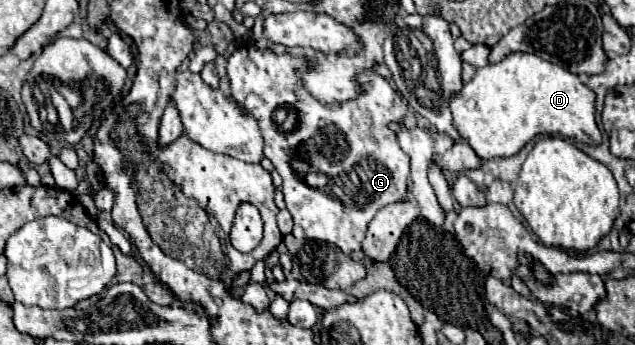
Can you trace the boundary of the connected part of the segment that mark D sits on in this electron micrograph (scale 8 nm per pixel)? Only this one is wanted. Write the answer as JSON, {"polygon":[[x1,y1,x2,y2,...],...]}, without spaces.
{"polygon":[[512,53,498,63,476,69,470,81,448,99,452,121,460,137,480,159,516,155,540,133,562,135,588,145,598,145,602,135,594,119,594,93,560,65,530,53]]}

